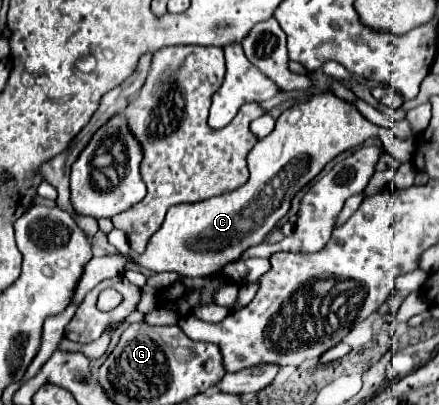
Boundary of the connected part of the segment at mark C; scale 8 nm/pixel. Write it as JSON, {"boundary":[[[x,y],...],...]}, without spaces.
{"boundary":[[[334,93],[312,95],[308,101],[290,107],[278,117],[274,131],[260,139],[248,153],[250,177],[244,187],[208,201],[174,205],[168,209],[162,227],[154,233],[146,251],[140,255],[132,257],[114,253],[92,257],[74,291],[74,303],[78,305],[84,301],[86,293],[100,281],[124,273],[126,263],[136,263],[152,273],[172,271],[180,277],[192,277],[198,273],[206,277],[218,273],[226,263],[238,261],[246,249],[264,241],[266,233],[270,233],[270,229],[288,213],[292,197],[310,183],[328,161],[346,149],[362,145],[370,137],[382,139],[384,151],[400,163],[408,163],[416,151],[414,139],[400,139],[390,129],[372,125],[350,103],[334,97]]]}

